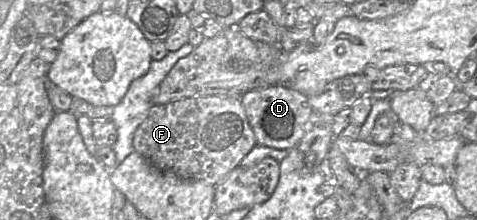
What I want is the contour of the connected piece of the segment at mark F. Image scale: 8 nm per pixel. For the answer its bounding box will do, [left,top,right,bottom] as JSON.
[133,95,256,187]

